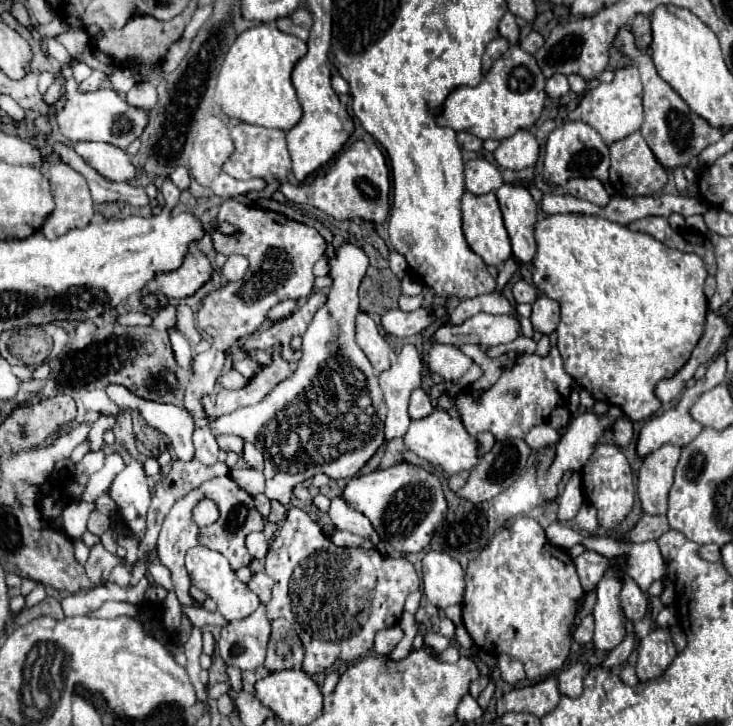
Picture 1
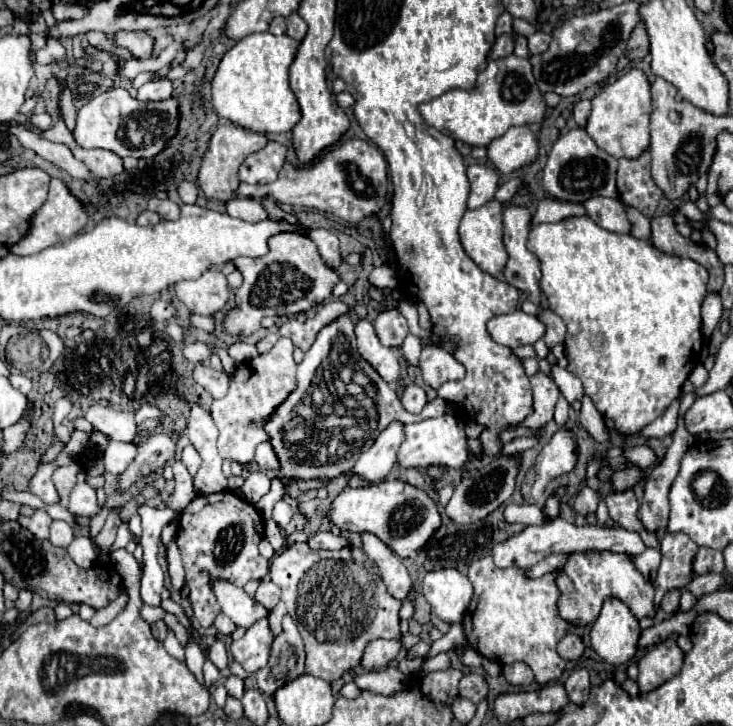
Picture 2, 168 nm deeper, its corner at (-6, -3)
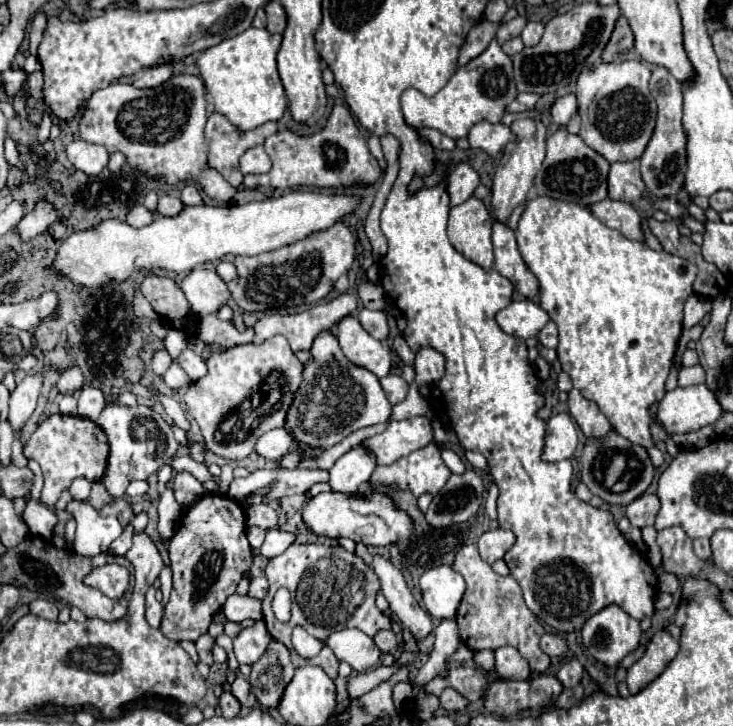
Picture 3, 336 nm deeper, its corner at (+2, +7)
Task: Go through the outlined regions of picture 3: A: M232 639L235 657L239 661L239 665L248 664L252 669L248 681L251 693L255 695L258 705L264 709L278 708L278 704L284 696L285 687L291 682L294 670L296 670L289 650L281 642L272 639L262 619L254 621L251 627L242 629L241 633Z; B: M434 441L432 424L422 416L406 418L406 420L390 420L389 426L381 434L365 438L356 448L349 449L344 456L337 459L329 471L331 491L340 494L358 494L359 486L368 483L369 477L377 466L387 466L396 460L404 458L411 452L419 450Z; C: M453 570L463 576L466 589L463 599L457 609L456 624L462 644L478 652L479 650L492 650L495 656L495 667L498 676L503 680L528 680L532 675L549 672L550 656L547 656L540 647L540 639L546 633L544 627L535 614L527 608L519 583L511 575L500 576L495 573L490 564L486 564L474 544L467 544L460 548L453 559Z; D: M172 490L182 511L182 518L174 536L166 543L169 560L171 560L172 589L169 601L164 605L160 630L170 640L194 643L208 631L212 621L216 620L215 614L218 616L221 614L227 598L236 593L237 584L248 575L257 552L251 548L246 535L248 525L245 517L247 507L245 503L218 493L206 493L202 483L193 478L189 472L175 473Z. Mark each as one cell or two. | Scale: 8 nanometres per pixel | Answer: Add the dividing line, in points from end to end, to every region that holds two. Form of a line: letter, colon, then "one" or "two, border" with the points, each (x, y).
A: two, border (272, 639), (266, 645), (264, 652), (251, 666)
B: two, border (358, 444), (365, 447), (374, 456), (375, 462), (378, 465)
C: two, border (493, 650), (501, 645), (512, 645), (526, 661), (533, 673)
D: two, border (205, 493), (193, 504), (182, 513)

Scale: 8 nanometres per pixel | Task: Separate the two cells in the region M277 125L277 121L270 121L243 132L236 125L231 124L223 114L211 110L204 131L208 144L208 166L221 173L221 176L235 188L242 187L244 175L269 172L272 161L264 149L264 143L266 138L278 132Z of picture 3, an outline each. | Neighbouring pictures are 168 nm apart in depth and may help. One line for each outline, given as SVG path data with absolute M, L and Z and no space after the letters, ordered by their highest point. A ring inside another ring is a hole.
M211 110L204 131L204 136L208 144L208 166L221 173L221 176L231 186L235 188L242 187L244 179L244 174L240 172L240 159L242 154L245 154L251 148L255 148L255 146L264 145L266 138L278 132L277 125L277 121L270 121L253 130L243 132L236 125L231 124L223 114Z
M264 145L255 146L241 156L240 172L244 175L267 173L270 168L272 168L272 161L264 149Z

